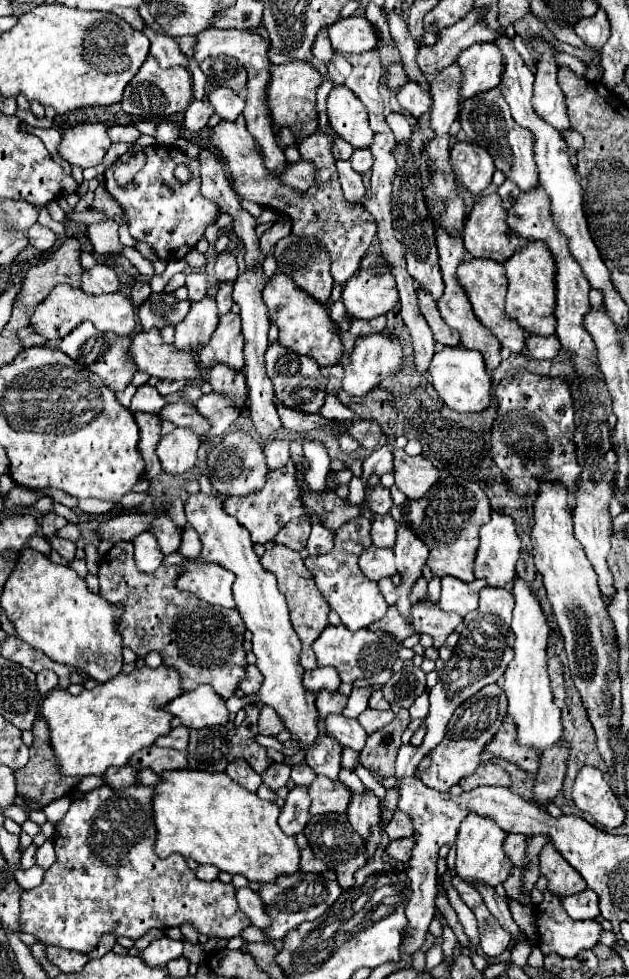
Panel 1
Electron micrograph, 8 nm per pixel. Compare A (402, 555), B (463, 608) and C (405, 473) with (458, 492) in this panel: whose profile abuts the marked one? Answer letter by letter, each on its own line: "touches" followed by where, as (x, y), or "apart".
A: touches (420, 538)
B: touches (459, 578)
C: touches (427, 492)

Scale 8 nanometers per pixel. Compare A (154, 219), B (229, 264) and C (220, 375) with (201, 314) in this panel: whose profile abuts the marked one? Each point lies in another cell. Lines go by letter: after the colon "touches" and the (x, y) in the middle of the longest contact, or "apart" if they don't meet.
A: apart
B: apart
C: apart

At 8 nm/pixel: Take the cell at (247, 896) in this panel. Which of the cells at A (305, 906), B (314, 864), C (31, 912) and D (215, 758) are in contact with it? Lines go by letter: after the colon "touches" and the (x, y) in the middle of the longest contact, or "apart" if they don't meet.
A: touches (266, 910)
B: apart
C: touches (241, 908)
D: apart

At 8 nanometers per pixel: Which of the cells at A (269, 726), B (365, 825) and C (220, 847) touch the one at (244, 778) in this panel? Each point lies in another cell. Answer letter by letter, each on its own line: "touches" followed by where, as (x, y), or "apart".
A: apart
B: apart
C: touches (239, 783)

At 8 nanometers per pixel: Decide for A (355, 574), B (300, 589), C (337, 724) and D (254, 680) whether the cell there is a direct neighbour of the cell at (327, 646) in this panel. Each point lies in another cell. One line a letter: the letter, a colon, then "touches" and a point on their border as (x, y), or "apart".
A: touches (355, 630)
B: touches (313, 648)
C: apart
D: apart

